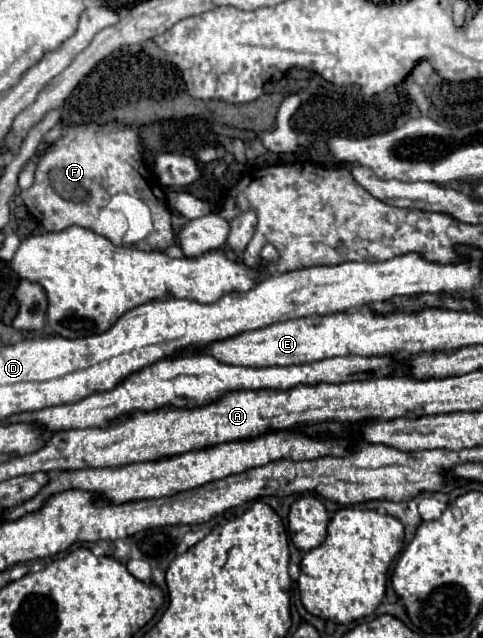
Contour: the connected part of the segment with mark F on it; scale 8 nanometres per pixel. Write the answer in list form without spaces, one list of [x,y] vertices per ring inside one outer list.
[[[115,123],[103,127],[69,127],[67,133],[57,139],[39,159],[33,185],[19,195],[29,213],[43,225],[45,231],[61,231],[69,225],[79,225],[105,235],[115,246],[126,246],[123,245],[123,237],[129,229],[129,221],[121,211],[115,209],[115,205],[109,203],[119,193],[139,197],[149,205],[153,215],[155,231],[132,246],[143,251],[165,251],[167,247],[175,245],[171,211],[167,209],[165,193],[157,187],[155,177],[145,169],[139,153],[139,135],[131,127]]]

